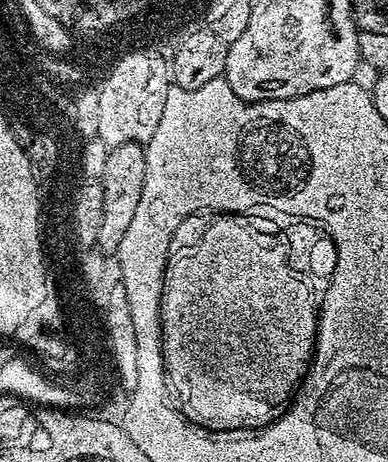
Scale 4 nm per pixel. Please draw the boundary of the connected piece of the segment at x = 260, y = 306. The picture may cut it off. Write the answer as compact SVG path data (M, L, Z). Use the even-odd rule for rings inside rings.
M221 214L214 218L217 219L202 232L201 239L194 246L187 247L182 254L170 257L165 268L165 288L161 293L161 351L165 357L167 381L171 389L180 392L181 398L185 398L185 417L203 428L206 425L238 427L266 422L287 404L285 394L289 394L289 386L297 382L297 374L305 376L306 372L301 366L308 370L311 365L305 358L312 358L313 355L309 342L312 342L313 313L317 310L319 302L318 299L313 299L308 284L301 279L304 277L289 266L286 251L281 248L276 250L269 243L268 236L260 234L248 222L248 217L240 214Z

